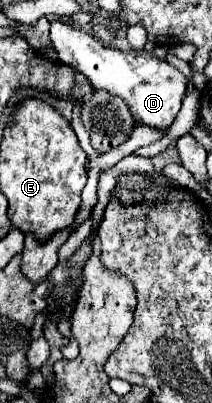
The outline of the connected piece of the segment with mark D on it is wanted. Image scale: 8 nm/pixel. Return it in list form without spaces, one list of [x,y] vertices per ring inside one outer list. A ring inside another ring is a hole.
[[[52,22],[50,40],[52,48],[56,50],[56,58],[84,74],[92,90],[106,90],[110,96],[122,98],[136,126],[144,124],[160,130],[162,134],[170,128],[186,94],[186,78],[166,60],[158,60],[154,54],[122,52],[110,46],[102,46],[102,42],[94,36],[62,22]]]

